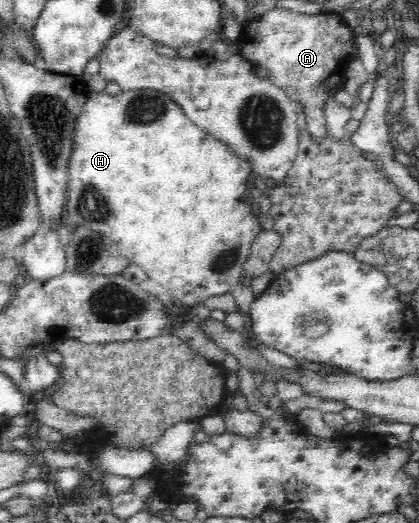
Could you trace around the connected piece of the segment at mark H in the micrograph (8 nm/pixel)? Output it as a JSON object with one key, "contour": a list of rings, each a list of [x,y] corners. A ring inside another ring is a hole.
{"contour":[[[87,89],[86,93],[86,100],[83,102],[81,111],[78,111],[78,114],[75,116],[75,125],[71,144],[72,156],[70,156],[70,162],[68,162],[69,179],[66,187],[64,221],[68,225],[74,224],[74,226],[86,226],[91,230],[98,231],[102,233],[102,235],[105,235],[109,240],[112,240],[112,242],[114,242],[114,244],[118,246],[118,250],[120,251],[122,257],[126,257],[129,263],[138,265],[140,268],[142,268],[142,270],[146,272],[146,276],[148,276],[148,279],[150,278],[152,282],[156,282],[156,284],[160,284],[160,286],[164,286],[164,288],[167,288],[166,292],[168,292],[170,296],[173,296],[173,299],[178,299],[184,304],[189,304],[190,306],[192,306],[193,304],[198,305],[200,304],[200,302],[204,302],[206,299],[209,299],[214,295],[230,293],[232,292],[232,290],[234,290],[234,288],[236,288],[236,290],[244,288],[244,286],[240,286],[240,283],[242,283],[242,281],[239,279],[240,274],[242,274],[242,266],[244,266],[244,262],[246,262],[246,259],[250,254],[254,238],[256,238],[256,236],[258,236],[258,234],[260,234],[260,232],[263,230],[261,228],[262,216],[256,212],[257,210],[253,207],[253,205],[250,204],[250,206],[246,208],[246,180],[248,180],[250,174],[252,174],[251,164],[244,160],[240,160],[240,158],[238,158],[234,153],[229,151],[227,144],[224,144],[224,142],[222,141],[218,142],[218,140],[214,140],[214,136],[210,136],[210,134],[208,134],[205,129],[196,128],[196,126],[194,126],[194,123],[190,120],[190,117],[188,117],[188,115],[186,115],[186,113],[182,110],[182,107],[180,107],[178,103],[175,103],[167,94],[164,94],[162,91],[157,91],[154,89],[130,89],[127,91],[121,90],[117,94],[114,94],[112,96],[112,94],[106,93],[106,90],[103,92],[92,92]]]}

